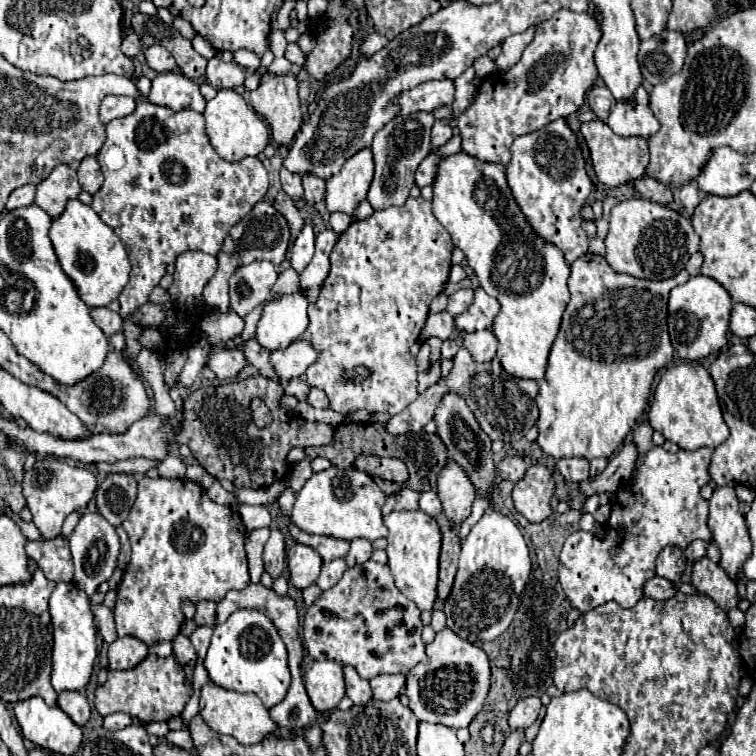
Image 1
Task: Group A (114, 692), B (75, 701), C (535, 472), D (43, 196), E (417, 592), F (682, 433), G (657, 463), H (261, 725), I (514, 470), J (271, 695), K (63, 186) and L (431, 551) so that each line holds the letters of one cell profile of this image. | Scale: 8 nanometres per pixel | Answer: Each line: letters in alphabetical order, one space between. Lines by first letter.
A
B
C
D K
E L
F
G
H
I
J

